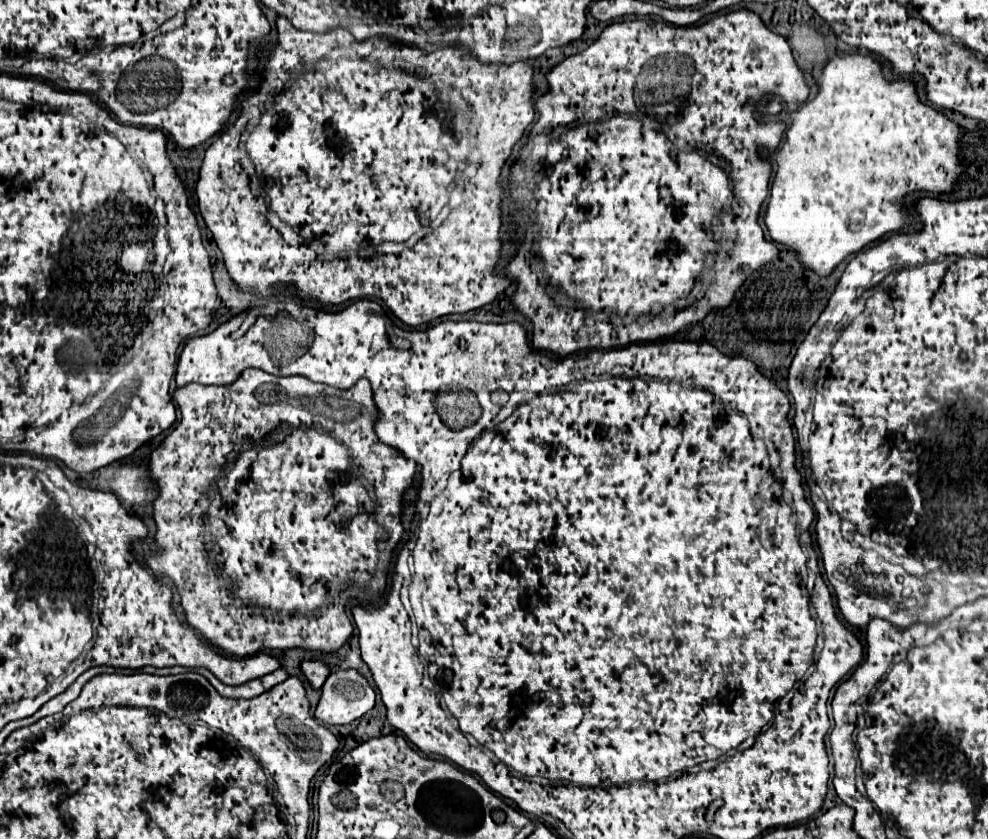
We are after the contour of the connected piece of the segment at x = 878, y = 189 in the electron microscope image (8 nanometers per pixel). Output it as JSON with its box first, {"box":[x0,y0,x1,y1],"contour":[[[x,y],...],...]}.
{"box":[765,54,963,276],"contour":[[[851,54],[851,56],[835,56],[833,60],[827,62],[819,82],[819,94],[813,100],[807,100],[799,110],[793,112],[791,122],[787,126],[787,138],[783,142],[783,146],[775,152],[775,160],[777,160],[777,170],[775,170],[775,178],[773,178],[773,186],[771,186],[771,198],[769,198],[769,206],[765,212],[765,224],[769,228],[769,236],[773,238],[773,242],[781,242],[787,248],[793,248],[799,254],[799,260],[819,272],[821,276],[827,276],[833,272],[833,268],[847,258],[849,254],[859,252],[863,246],[867,246],[869,242],[899,230],[901,226],[907,224],[907,214],[901,210],[901,198],[913,190],[927,190],[927,192],[951,192],[955,180],[963,174],[963,166],[959,162],[959,138],[963,134],[963,128],[959,128],[955,122],[951,122],[947,116],[943,116],[941,112],[925,106],[917,94],[915,94],[915,84],[911,80],[885,80],[881,74],[879,64],[869,58],[869,56],[859,56],[859,54]]]}

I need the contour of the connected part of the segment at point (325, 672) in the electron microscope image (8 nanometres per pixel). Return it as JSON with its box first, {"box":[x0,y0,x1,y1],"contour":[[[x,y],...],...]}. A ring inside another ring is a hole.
{"box":[301,660,329,690],"contour":[[[315,660],[303,662],[303,664],[301,664],[301,670],[303,670],[303,674],[305,674],[305,678],[309,680],[309,684],[311,684],[313,690],[321,690],[323,682],[325,682],[327,676],[329,676],[329,668],[327,668],[325,664],[321,664],[321,662],[315,662]]]}

